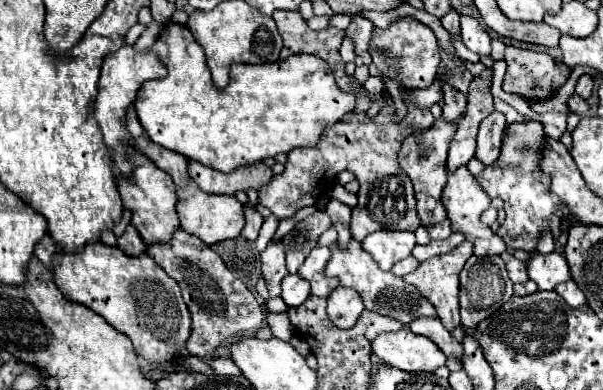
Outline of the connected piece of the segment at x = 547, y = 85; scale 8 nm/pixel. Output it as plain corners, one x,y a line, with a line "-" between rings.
507,46
503,60
507,62
507,72
505,72
505,78
503,78
503,90
511,92
511,94
519,94
519,96
523,96
525,100
531,100
531,102
551,98
565,84
565,80
571,74
571,70
565,64
553,60
547,52
521,50
521,48
515,48
515,46

